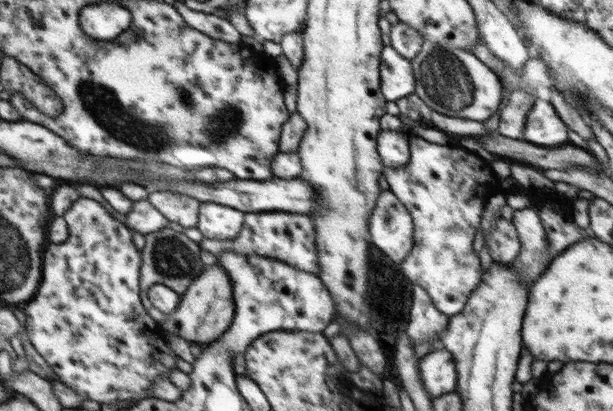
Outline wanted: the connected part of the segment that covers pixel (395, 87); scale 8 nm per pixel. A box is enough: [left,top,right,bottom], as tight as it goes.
[380,45,415,102]

